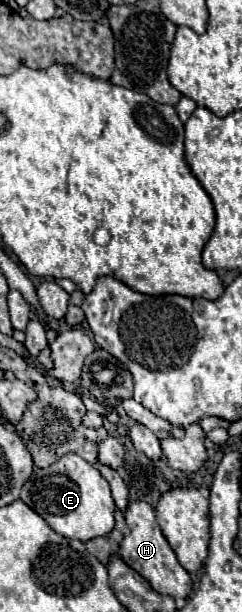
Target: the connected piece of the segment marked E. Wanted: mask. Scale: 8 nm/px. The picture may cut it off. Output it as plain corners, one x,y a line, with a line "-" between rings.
66,454
48,468
34,468
32,476
22,488
20,498
34,512
38,512
54,532
58,532
64,538
88,542
96,536
108,534
114,528
116,506
106,478
96,466
88,464
76,454

